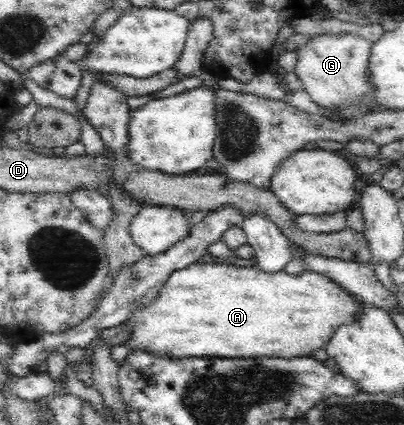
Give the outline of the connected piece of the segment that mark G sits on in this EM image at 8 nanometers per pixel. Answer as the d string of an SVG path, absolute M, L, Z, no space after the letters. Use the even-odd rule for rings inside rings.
M323 32L311 35L295 49L297 61L293 72L302 81L303 90L319 106L331 108L354 102L370 90L366 67L371 46L372 43L359 34Z

